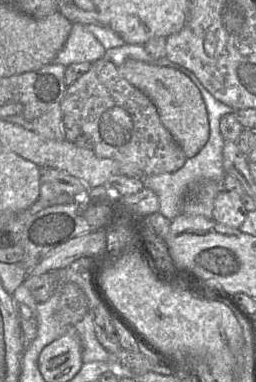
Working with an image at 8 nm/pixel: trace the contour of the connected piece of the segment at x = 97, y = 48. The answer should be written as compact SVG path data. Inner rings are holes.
M74 23L64 47L57 54L53 63L64 67L80 62L92 64L102 59L105 52L106 49L84 25Z

